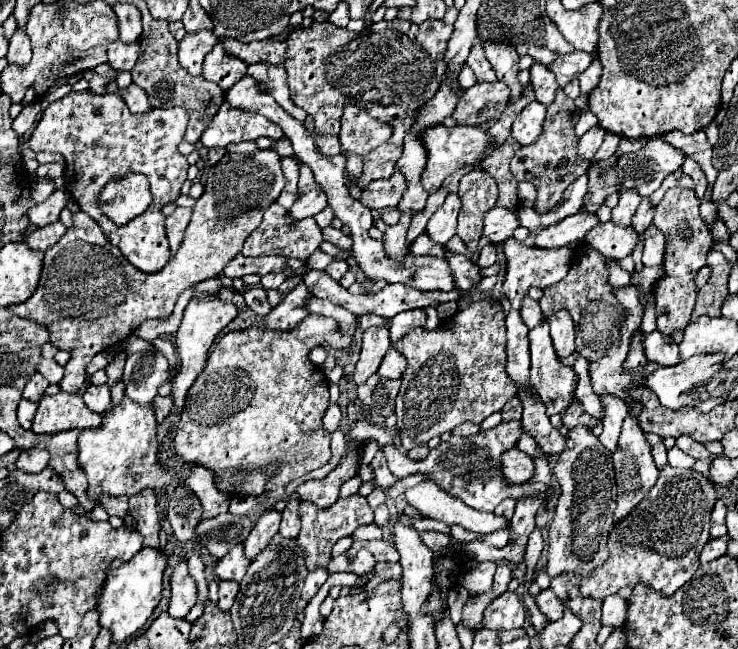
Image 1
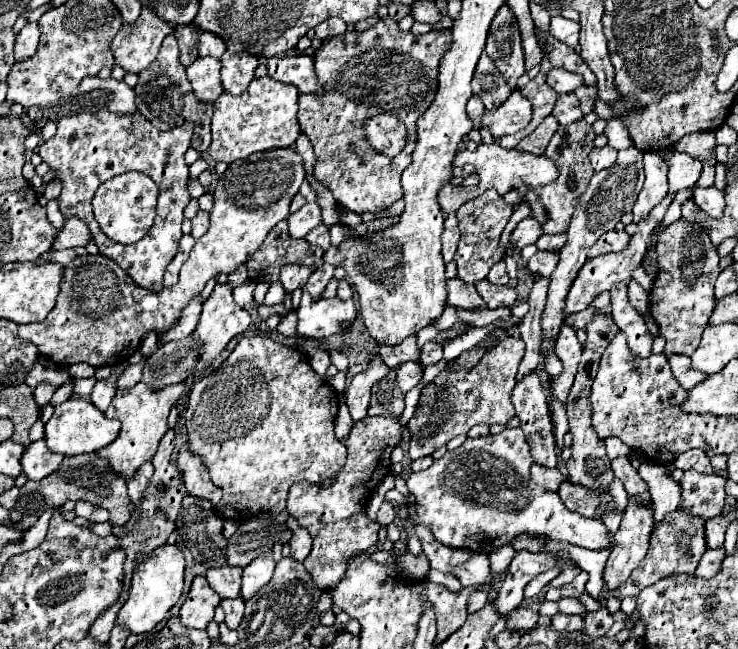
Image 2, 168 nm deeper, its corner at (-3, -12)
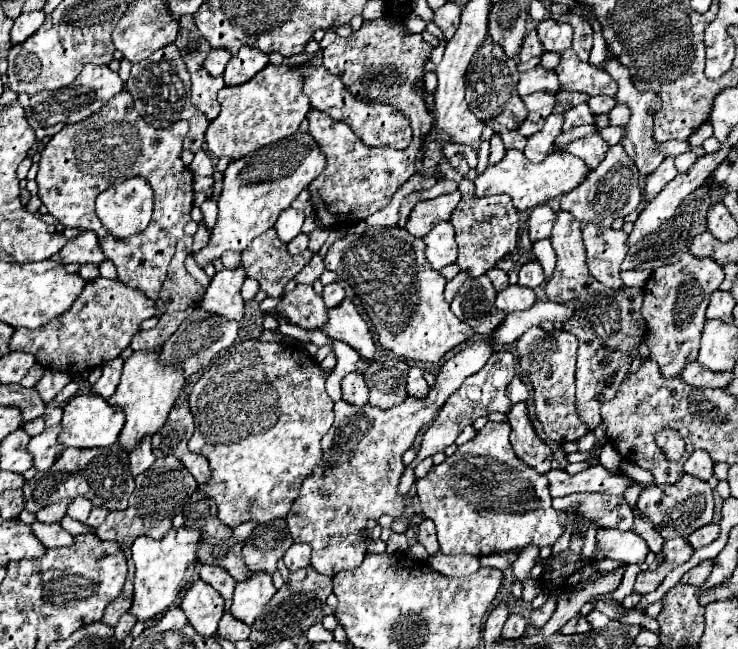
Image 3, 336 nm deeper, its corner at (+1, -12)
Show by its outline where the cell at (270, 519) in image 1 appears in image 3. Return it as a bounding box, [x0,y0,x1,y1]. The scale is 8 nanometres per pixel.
[230,570,276,624]

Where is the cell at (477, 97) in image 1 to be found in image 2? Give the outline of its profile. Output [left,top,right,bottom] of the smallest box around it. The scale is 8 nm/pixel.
[484,90,532,138]

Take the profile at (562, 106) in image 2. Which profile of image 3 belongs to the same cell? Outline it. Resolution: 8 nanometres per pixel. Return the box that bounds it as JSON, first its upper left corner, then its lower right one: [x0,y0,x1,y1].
[562,104,594,130]

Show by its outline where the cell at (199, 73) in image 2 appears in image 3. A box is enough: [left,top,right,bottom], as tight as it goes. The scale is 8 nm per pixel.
[192,68,224,120]

